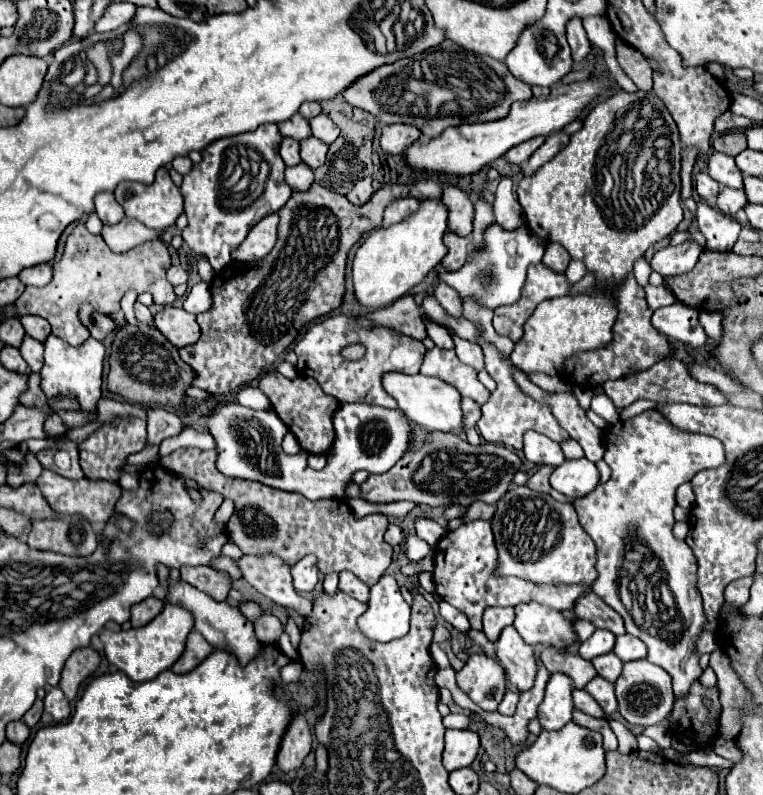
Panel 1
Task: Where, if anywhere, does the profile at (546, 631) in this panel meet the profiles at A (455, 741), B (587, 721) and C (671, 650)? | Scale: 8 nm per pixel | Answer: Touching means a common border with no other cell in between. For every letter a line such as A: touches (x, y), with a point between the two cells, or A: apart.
A: apart
B: apart
C: apart

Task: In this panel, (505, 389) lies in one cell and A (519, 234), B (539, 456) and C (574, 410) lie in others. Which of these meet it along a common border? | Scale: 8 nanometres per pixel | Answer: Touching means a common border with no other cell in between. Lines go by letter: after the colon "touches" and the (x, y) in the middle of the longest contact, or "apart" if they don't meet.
A: touches (479, 303)
B: touches (539, 433)
C: touches (537, 401)

